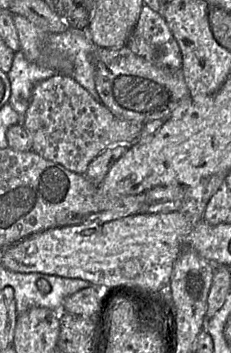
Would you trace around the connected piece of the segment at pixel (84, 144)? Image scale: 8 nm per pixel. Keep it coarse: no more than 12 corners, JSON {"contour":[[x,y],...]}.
{"contour":[[71,76],[34,86],[32,150],[76,174],[142,122]]}

